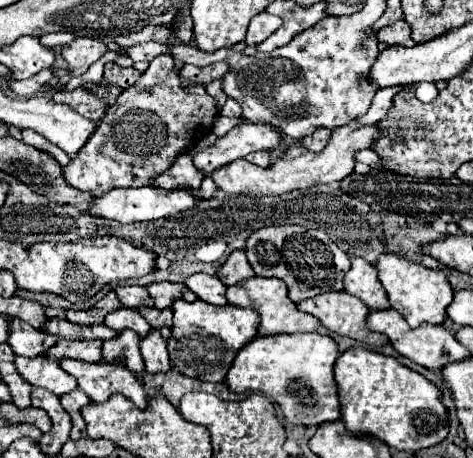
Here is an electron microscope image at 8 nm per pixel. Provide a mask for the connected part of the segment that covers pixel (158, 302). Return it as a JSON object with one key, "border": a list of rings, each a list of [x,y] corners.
{"border":[[[155,282],[149,284],[147,290],[155,300],[155,308],[171,308],[175,300],[193,302],[197,298],[185,284],[173,284],[173,282]]]}

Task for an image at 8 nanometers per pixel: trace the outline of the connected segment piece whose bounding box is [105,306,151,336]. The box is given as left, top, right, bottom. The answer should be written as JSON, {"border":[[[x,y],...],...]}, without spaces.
{"border":[[[121,306],[119,310],[107,314],[105,326],[113,328],[113,330],[119,330],[119,332],[121,332],[123,328],[131,328],[131,330],[135,330],[139,336],[147,336],[147,332],[151,330],[151,326],[147,324],[147,320],[143,320],[143,316],[139,316],[137,310],[125,308],[125,306]]]}

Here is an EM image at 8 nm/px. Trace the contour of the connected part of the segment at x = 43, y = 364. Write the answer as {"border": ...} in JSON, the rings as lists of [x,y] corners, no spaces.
{"border":[[[17,356],[15,366],[17,366],[17,372],[29,384],[45,388],[55,396],[63,396],[77,388],[77,380],[71,374],[63,372],[63,368],[59,368],[59,360],[51,360],[47,356],[39,356],[39,358]]]}

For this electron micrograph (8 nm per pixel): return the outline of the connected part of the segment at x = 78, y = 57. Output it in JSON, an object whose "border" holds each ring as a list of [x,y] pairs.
{"border":[[[75,38],[71,44],[61,48],[61,56],[73,68],[73,74],[69,76],[83,76],[87,68],[93,62],[97,62],[105,52],[107,52],[107,46],[95,38]]]}

